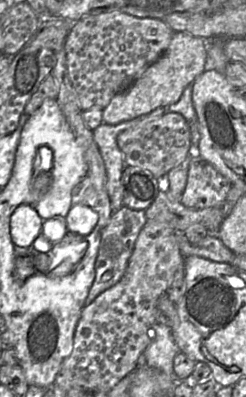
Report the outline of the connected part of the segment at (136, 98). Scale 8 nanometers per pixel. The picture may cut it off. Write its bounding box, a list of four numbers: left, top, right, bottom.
[102,32,207,125]

